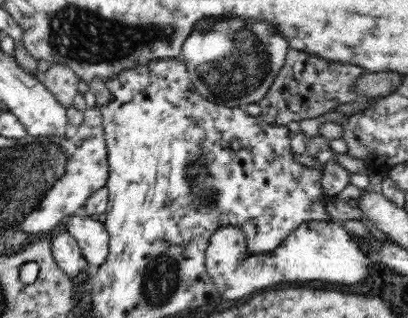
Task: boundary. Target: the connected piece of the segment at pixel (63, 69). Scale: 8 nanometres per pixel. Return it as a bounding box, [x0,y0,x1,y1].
[43,63,79,108]

